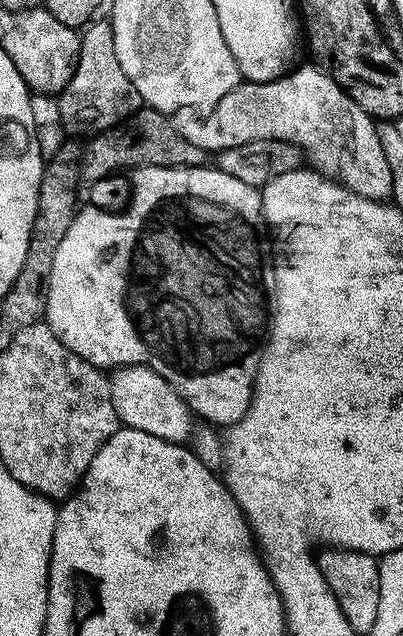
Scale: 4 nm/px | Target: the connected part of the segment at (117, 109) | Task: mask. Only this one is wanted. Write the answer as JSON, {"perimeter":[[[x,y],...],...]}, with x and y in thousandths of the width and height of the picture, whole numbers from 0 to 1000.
{"perimeter":[[[233,30],[208,42],[189,107],[166,135],[136,154],[149,197],[176,214],[196,214],[211,200],[236,211],[280,201],[357,165],[333,131],[308,116],[285,88],[280,39],[268,30],[251,30]]]}

